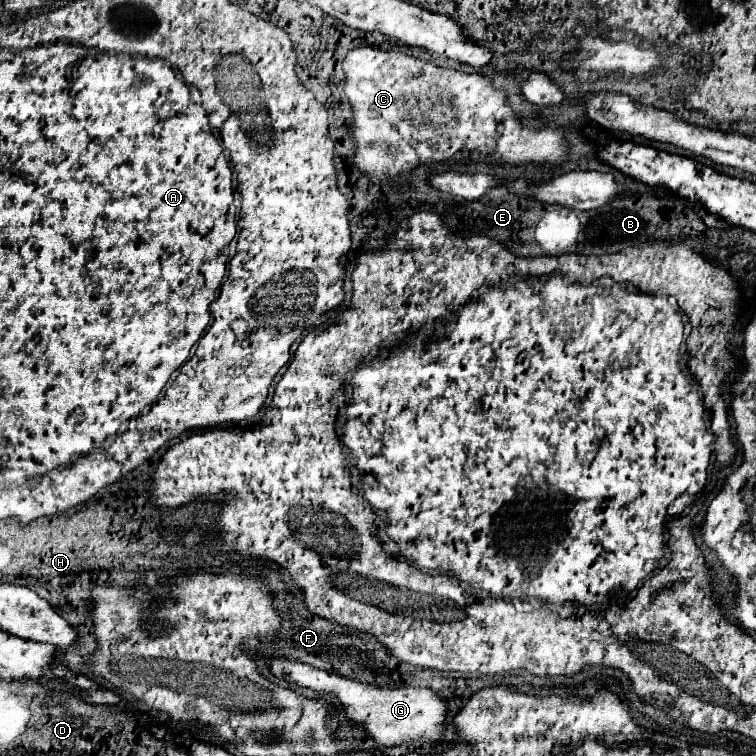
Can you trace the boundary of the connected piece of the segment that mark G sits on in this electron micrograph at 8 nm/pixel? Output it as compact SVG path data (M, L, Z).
M272 659L272 673L276 677L286 677L288 681L294 681L298 687L310 687L316 691L334 693L336 701L346 709L346 717L358 725L364 725L366 733L372 735L384 747L406 745L418 739L436 743L442 737L442 721L446 715L446 705L432 689L420 689L420 687L380 689L374 685L364 685L360 681L352 681L286 659Z

